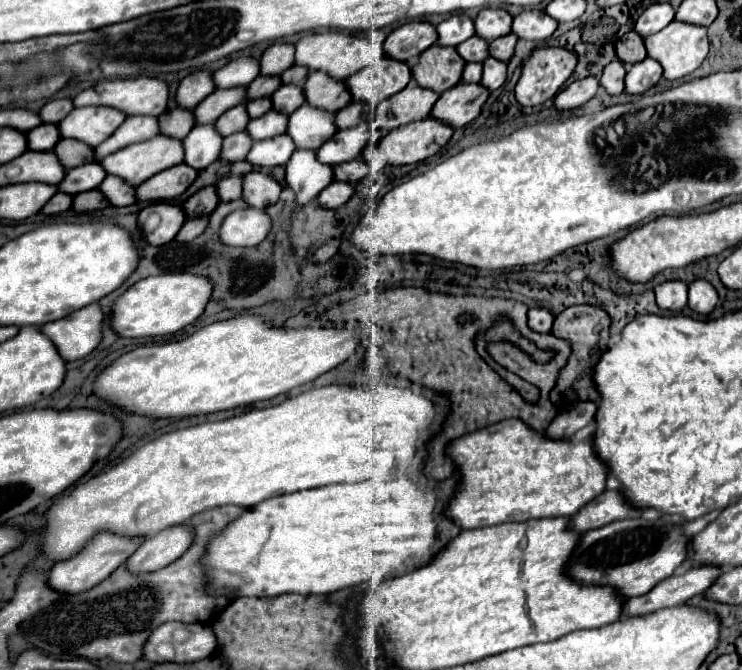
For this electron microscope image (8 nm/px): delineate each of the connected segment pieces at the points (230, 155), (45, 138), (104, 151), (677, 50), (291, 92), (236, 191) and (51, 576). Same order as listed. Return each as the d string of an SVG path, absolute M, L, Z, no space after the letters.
M236 132L234 136L224 138L222 150L220 150L220 160L226 160L226 162L244 160L250 148L252 148L250 136L246 136L246 132Z
M40 124L38 128L34 128L26 134L26 140L28 140L30 150L50 152L54 148L54 144L60 140L60 134L54 124Z
M154 116L126 118L124 124L118 126L118 130L108 140L104 140L100 146L94 148L94 156L96 160L102 160L112 152L118 152L136 142L146 142L154 136L158 136L158 120Z
M670 22L664 30L646 36L644 38L644 46L650 58L658 60L660 66L664 68L662 78L666 80L676 80L676 78L684 78L688 74L692 74L708 56L708 38L706 38L706 28L704 26L696 26L696 24L682 24L682 22Z
M286 84L286 86L280 86L272 96L272 108L280 114L286 114L290 116L296 108L300 108L304 104L304 96L302 96L302 88L300 86L294 86L294 84Z
M228 176L218 182L216 194L218 194L220 202L230 202L230 200L240 198L240 194L242 194L240 188L242 188L242 176Z
M102 532L102 534L96 534L90 544L80 552L76 554L76 558L70 558L68 562L58 562L52 566L52 570L48 572L48 584L52 590L56 592L64 592L64 594L78 594L78 592L86 592L90 588L94 588L98 582L106 580L106 576L110 576L110 572L114 572L120 564L124 564L132 554L134 550L142 544L142 538L134 538L134 540L128 540L128 538L122 538L122 536L114 536L110 532Z

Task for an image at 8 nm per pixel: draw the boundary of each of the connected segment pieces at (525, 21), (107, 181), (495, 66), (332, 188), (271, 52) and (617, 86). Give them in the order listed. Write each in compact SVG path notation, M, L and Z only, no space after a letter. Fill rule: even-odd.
M524 10L514 18L512 34L522 40L546 40L556 26L558 22L554 22L554 18L546 16L542 10Z
M114 176L104 178L104 182L100 184L100 192L108 198L112 206L130 206L136 202L136 196L134 196L136 190Z
M486 58L482 62L482 66L484 66L484 72L482 72L480 84L484 88L488 88L492 92L492 90L500 88L506 82L506 64L504 62L494 60L494 58Z
M334 180L330 186L326 186L326 188L318 194L316 200L318 200L318 204L320 204L322 208L334 210L334 208L340 208L342 204L346 204L352 194L354 194L354 188L352 188L350 184L342 184L342 182Z
M272 44L260 58L262 76L280 76L294 64L294 46L292 44Z
M612 60L602 76L600 76L600 86L608 92L608 94L622 94L624 90L624 76L626 76L626 66L620 60Z

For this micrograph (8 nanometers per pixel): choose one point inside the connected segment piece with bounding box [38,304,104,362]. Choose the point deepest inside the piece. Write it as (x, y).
(75, 336)

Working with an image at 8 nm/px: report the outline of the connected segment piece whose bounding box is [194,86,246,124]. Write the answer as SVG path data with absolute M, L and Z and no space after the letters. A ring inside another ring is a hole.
M230 88L230 90L214 90L206 100L202 100L194 108L196 124L214 124L228 108L236 104L244 104L246 88Z

